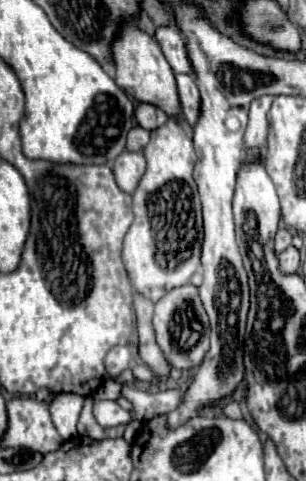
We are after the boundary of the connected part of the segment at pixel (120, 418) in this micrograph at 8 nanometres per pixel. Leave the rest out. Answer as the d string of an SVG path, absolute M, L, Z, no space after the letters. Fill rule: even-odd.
M96 400L94 402L94 416L100 426L112 428L112 426L122 426L134 420L134 410L124 410L112 400Z

